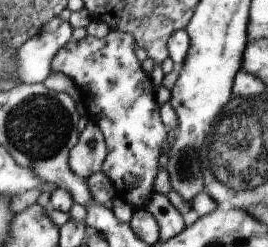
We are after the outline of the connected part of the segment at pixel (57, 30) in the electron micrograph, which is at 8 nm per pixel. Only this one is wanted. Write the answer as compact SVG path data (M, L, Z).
M54 17L16 50L16 72L22 85L53 81L50 72L53 56L72 39L70 22Z

